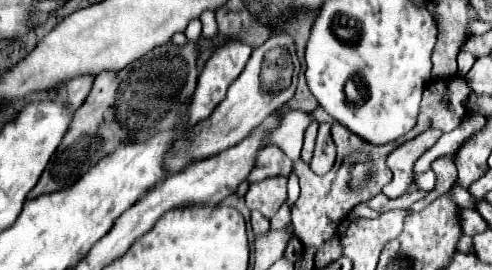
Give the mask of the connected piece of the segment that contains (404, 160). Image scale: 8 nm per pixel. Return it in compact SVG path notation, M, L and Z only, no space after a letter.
M428 129L428 131L420 133L420 135L416 135L414 139L402 143L400 147L396 147L386 157L386 165L394 165L394 177L382 189L382 193L386 197L396 199L402 193L406 193L406 189L412 183L412 169L416 161L424 154L426 149L430 149L438 141L440 135L442 135L442 131Z

